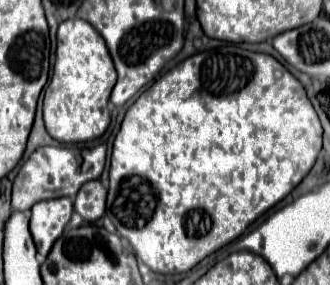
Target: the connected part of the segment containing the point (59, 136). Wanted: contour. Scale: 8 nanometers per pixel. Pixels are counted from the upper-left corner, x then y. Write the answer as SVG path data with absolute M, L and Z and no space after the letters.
M68 19L60 23L56 33L56 63L52 79L44 89L44 123L60 143L78 143L100 137L108 123L108 99L116 83L116 69L112 65L108 47L90 23L84 19Z

